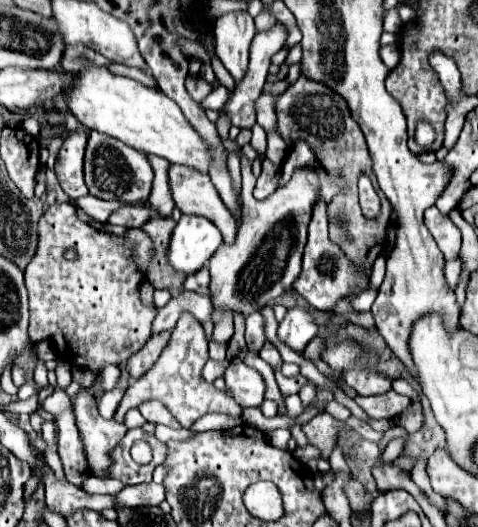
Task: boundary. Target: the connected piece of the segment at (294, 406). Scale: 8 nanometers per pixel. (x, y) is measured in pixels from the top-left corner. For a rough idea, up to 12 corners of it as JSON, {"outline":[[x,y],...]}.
{"outline":[[286,396],[286,416],[298,416],[304,412],[300,398]]}

